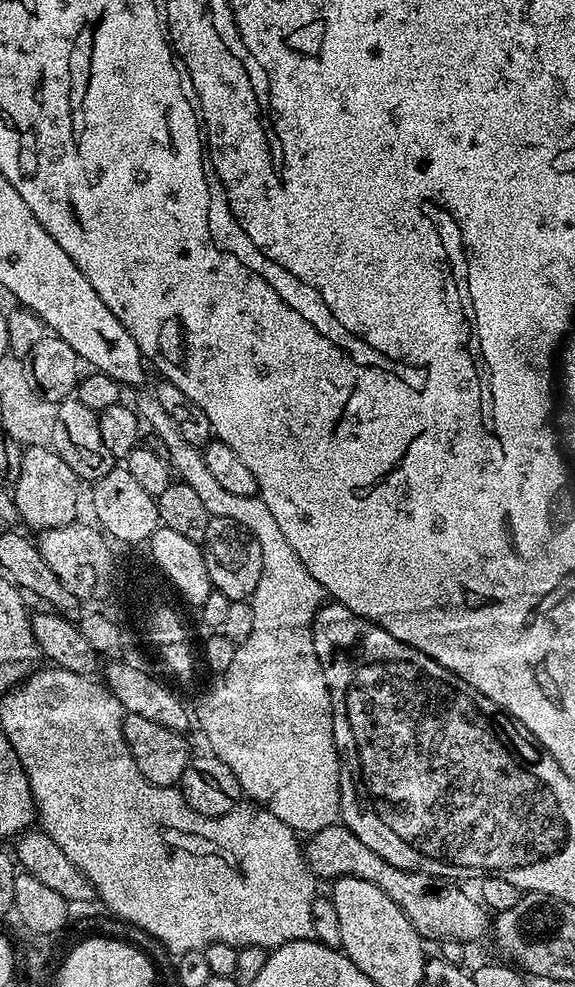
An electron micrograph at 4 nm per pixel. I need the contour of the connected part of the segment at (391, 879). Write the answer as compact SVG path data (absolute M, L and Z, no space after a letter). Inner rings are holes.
M337 822L326 826L326 830L313 832L307 840L303 845L304 859L313 876L325 876L325 881L328 882L337 880L340 876L353 876L366 882L374 882L374 886L378 886L382 894L386 894L400 907L402 914L406 914L406 918L422 938L429 941L480 940L489 933L490 916L483 904L473 897L472 901L462 889L431 876L431 871L407 872L398 866L390 866L386 858L374 854L374 850L370 850L370 846L362 843L343 823Z

